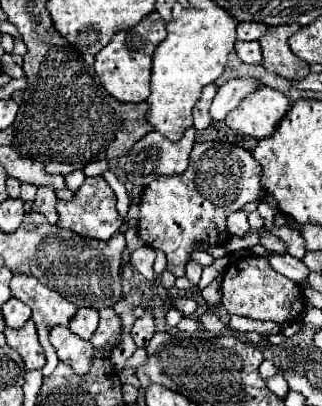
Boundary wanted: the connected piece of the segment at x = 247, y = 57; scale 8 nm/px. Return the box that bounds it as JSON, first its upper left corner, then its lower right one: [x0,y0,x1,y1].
[236,42,262,64]

